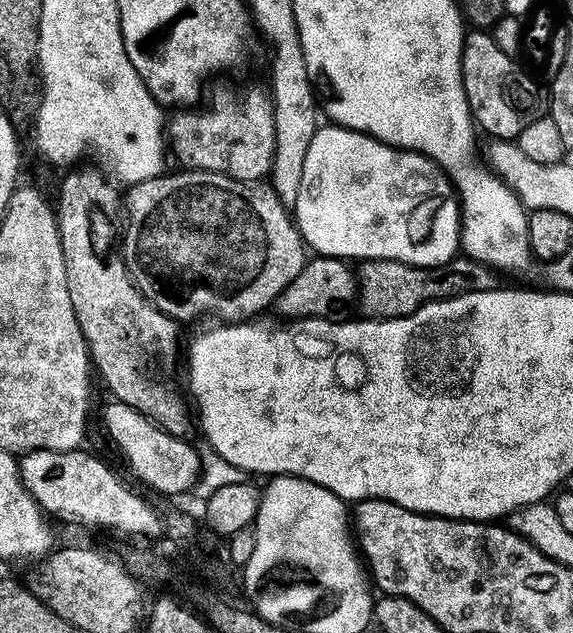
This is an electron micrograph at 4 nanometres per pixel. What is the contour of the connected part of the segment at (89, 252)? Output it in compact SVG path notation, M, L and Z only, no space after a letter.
M84 166L81 170L72 168L65 173L69 174L60 186L60 203L55 203L54 206L66 264L66 288L70 288L70 304L74 304L74 316L82 328L90 361L98 371L99 377L100 374L104 377L104 382L112 393L111 397L122 404L130 404L130 408L145 414L167 434L187 439L188 433L194 430L194 414L190 409L189 399L183 393L180 395L174 387L164 386L163 372L156 370L151 356L148 355L155 350L160 354L175 352L176 341L180 338L179 332L176 331L178 323L175 318L166 316L159 308L153 306L132 279L132 273L128 271L122 253L122 235L126 229L126 202L122 197L122 190L119 190L121 187L103 169L93 166Z

